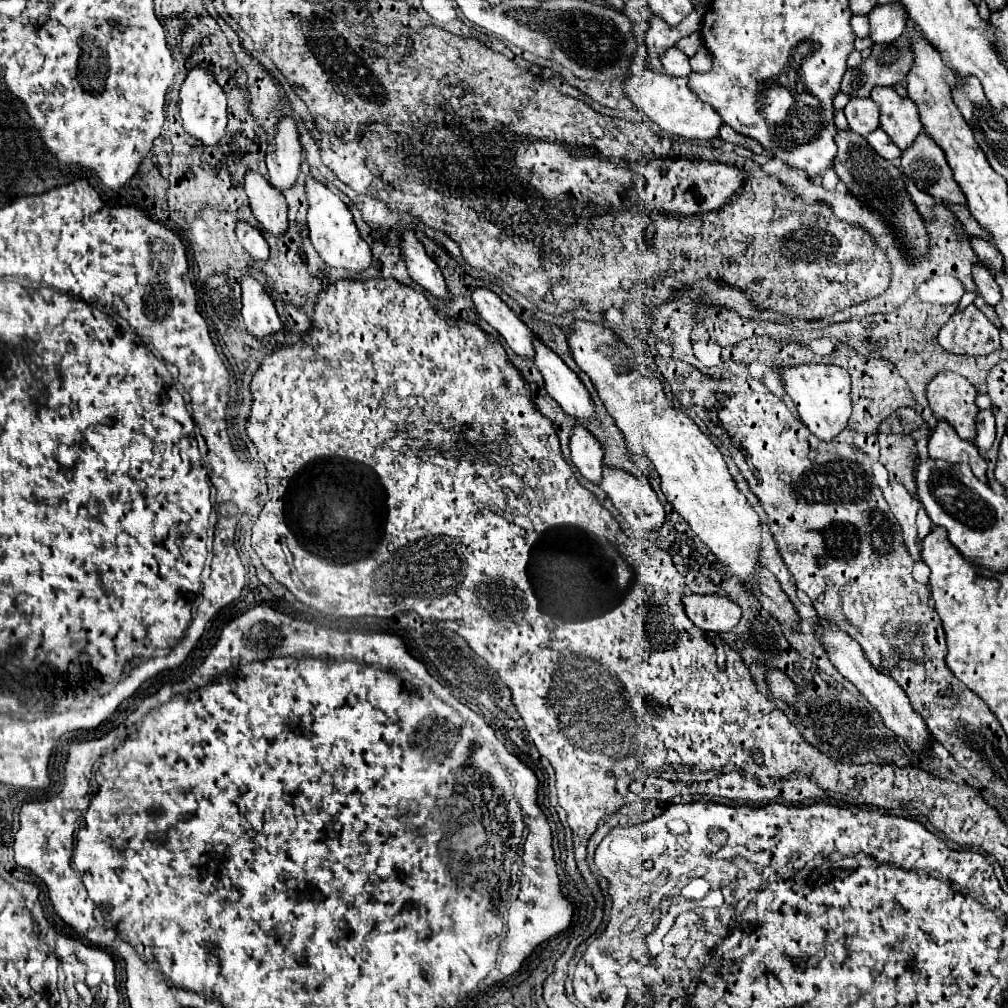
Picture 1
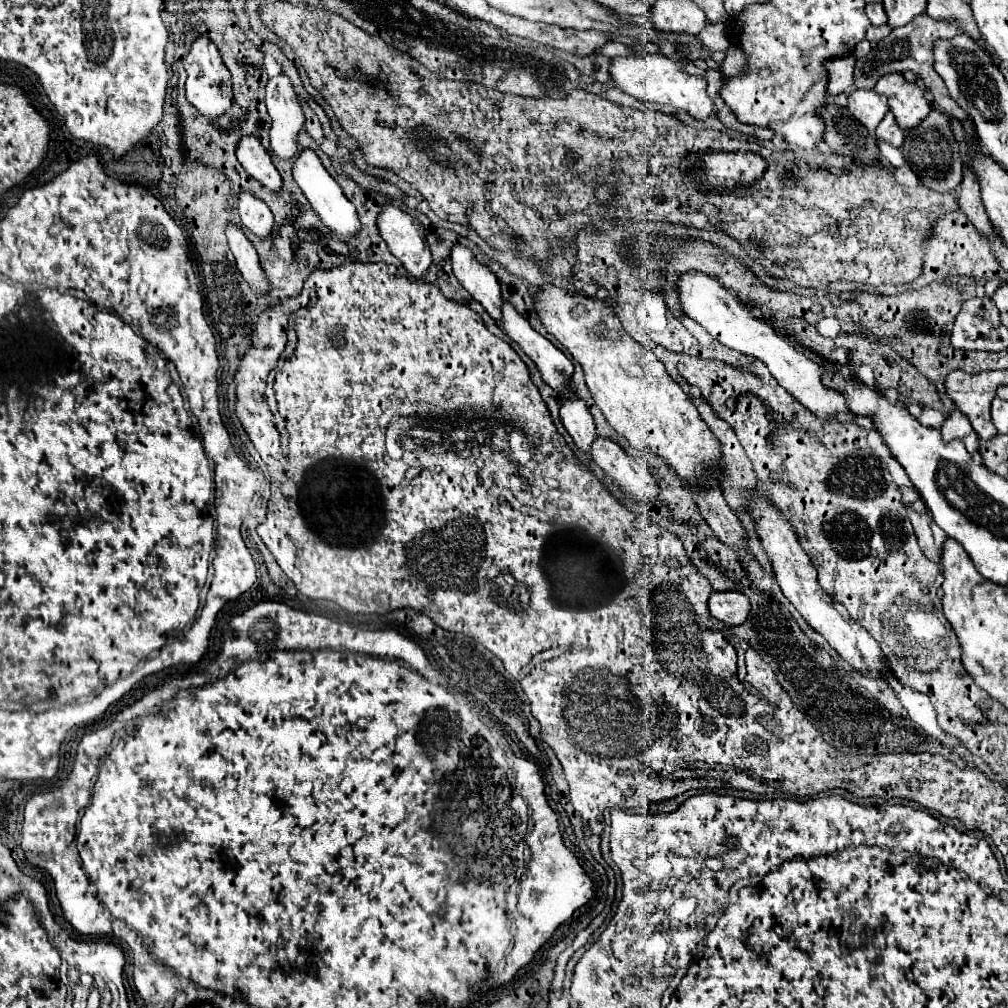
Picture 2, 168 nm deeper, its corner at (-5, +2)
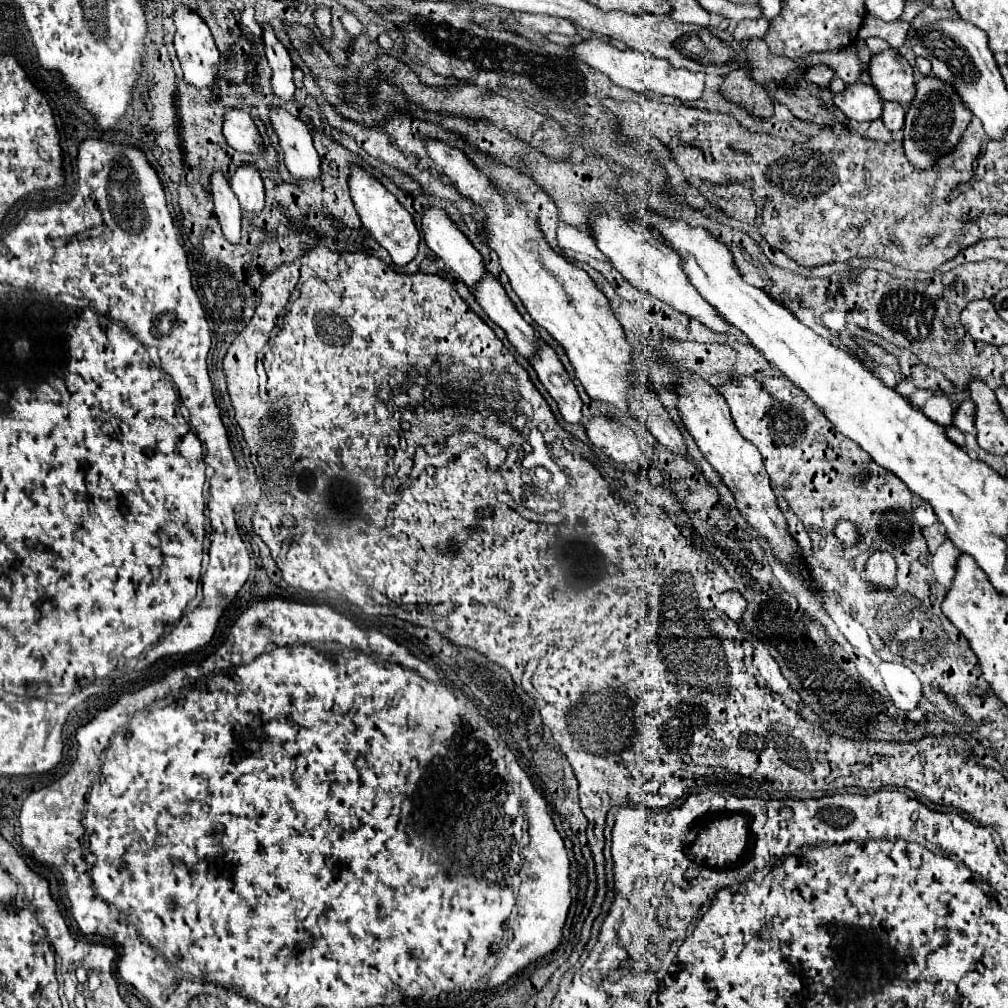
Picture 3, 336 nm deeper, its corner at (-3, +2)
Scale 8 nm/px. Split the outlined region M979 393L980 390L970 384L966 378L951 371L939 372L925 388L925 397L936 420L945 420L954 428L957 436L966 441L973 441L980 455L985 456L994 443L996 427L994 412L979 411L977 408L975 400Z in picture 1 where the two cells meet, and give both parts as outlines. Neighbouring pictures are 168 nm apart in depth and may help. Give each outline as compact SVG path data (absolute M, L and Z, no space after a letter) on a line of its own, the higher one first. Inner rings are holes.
M951 371L939 372L925 388L925 397L936 420L945 420L954 428L956 435L966 441L973 441L975 437L975 418L979 412L975 400L979 393L980 390L966 378Z
M979 411L975 418L975 437L973 440L980 455L985 456L992 447L996 437L995 417L993 411Z

